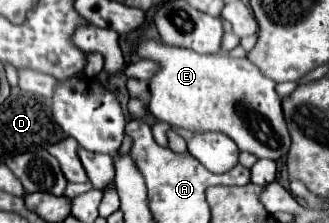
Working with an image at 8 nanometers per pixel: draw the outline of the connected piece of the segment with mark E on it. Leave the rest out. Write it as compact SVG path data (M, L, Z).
M155 40L141 42L137 52L141 58L157 60L161 64L161 70L149 80L149 88L151 88L149 112L157 120L193 132L223 132L237 144L239 150L249 152L257 158L279 160L289 152L291 136L283 120L281 98L275 92L275 82L263 76L249 58L231 58L227 54L197 54L187 48L175 48Z

